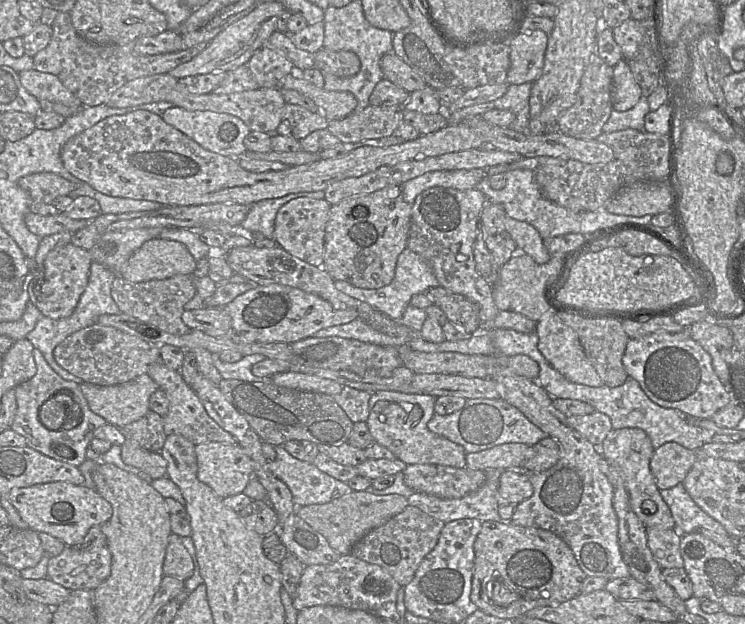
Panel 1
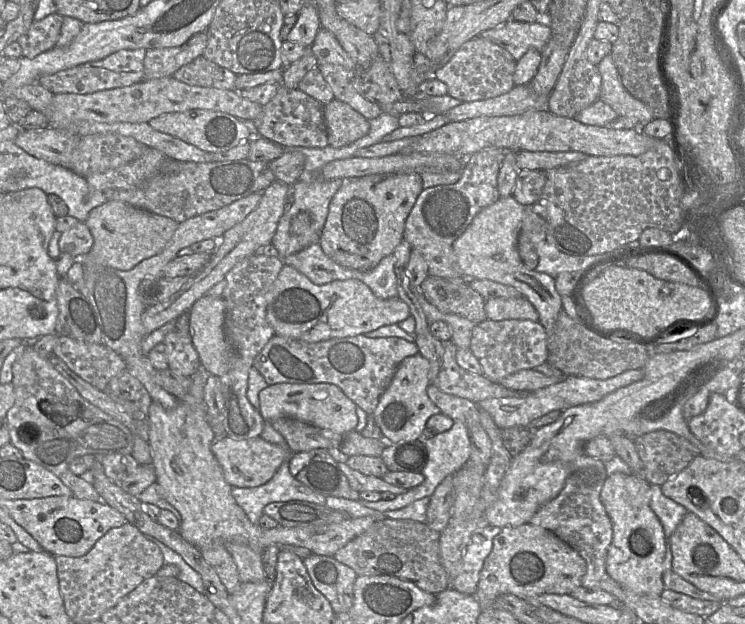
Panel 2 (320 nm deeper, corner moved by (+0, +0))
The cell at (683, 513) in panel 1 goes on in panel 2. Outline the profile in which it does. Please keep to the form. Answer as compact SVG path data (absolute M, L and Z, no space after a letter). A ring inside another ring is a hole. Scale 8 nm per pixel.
M652 485L650 487L650 507L660 520L666 543L666 552L663 562L664 571L672 570L672 549L670 538L687 514L688 510L672 499L666 497L661 490L661 486Z

